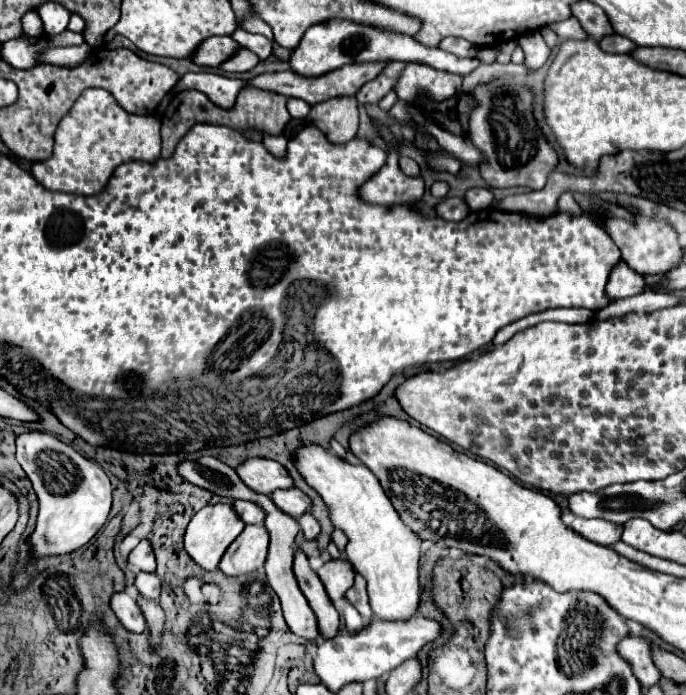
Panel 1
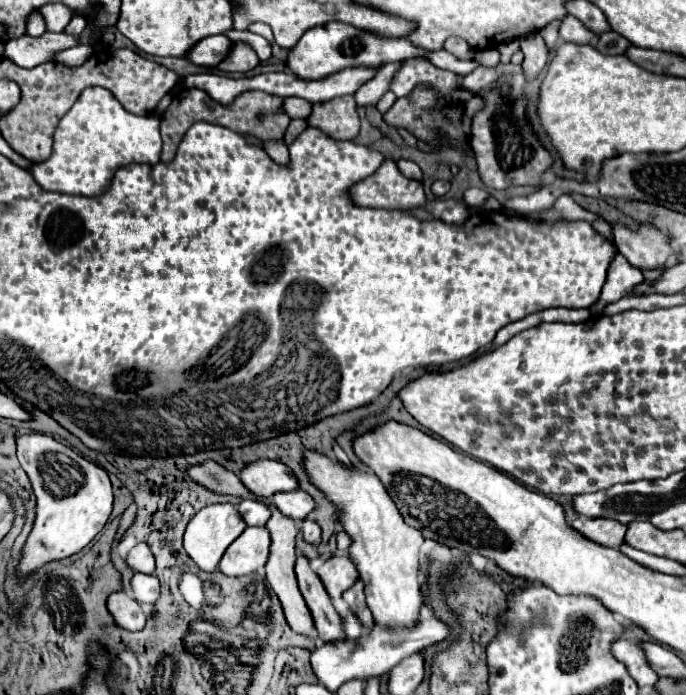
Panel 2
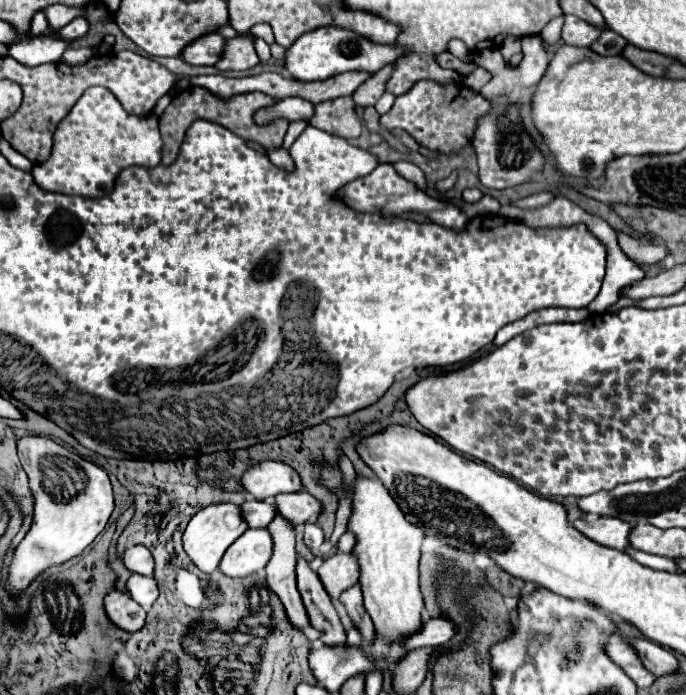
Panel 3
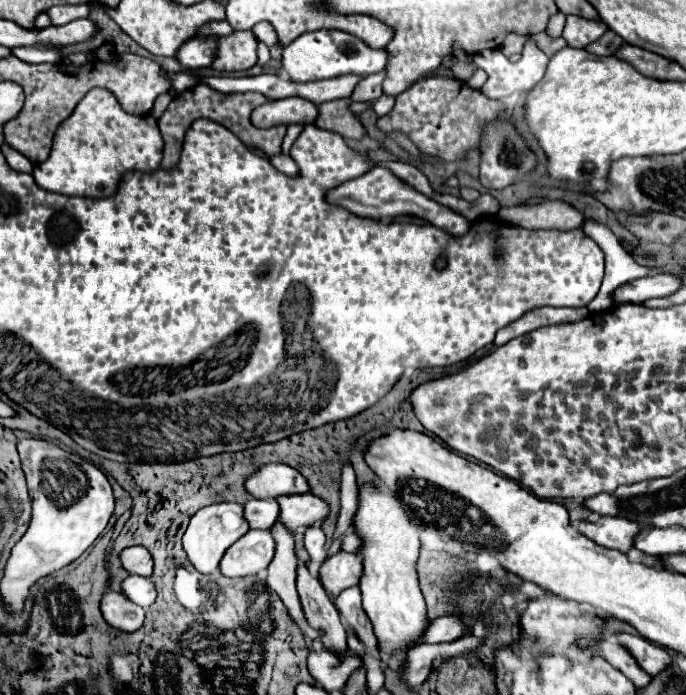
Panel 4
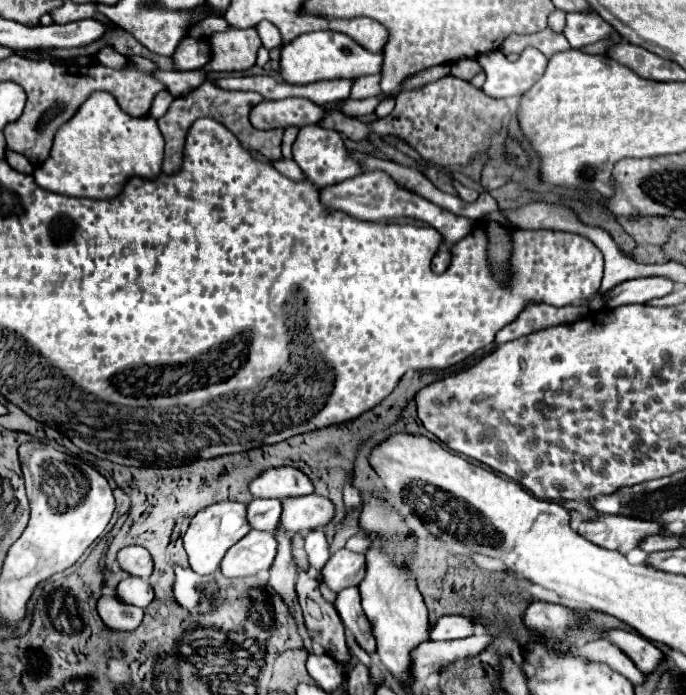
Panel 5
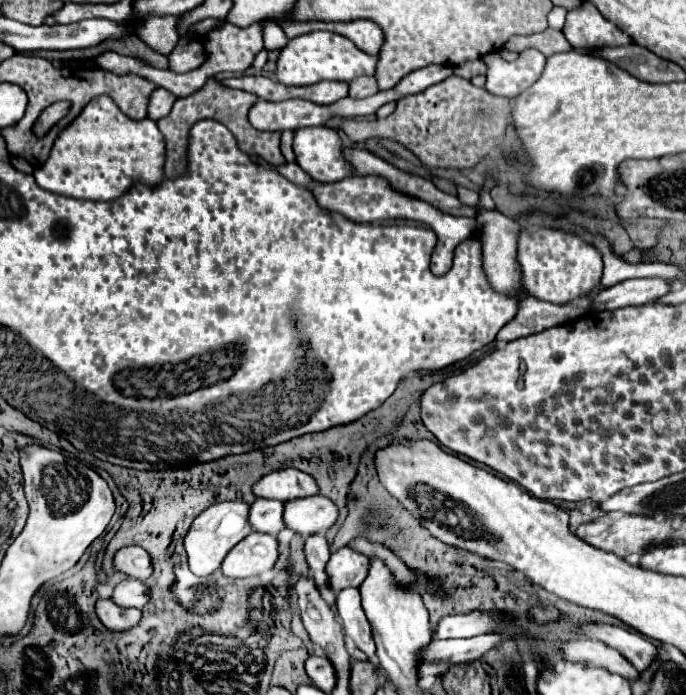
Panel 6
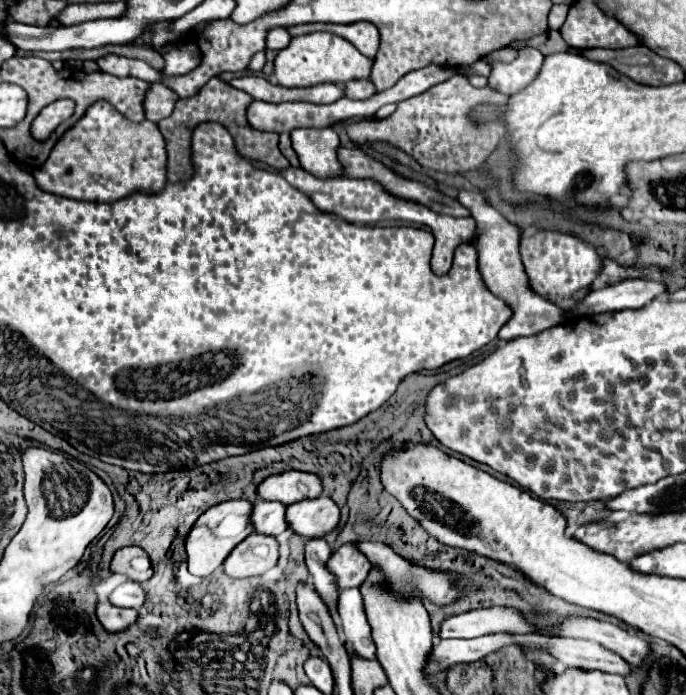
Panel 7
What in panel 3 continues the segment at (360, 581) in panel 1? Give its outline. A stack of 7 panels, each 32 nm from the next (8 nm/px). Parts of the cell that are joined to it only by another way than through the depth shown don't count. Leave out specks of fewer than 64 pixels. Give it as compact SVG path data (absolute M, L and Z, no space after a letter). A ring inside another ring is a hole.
M354 584L354 586L348 588L346 592L342 592L340 600L344 602L350 620L360 628L362 638L364 638L366 642L372 642L372 638L374 638L374 624L372 624L372 620L370 620L370 614L368 614L366 608L364 608L364 598L362 598L360 584Z

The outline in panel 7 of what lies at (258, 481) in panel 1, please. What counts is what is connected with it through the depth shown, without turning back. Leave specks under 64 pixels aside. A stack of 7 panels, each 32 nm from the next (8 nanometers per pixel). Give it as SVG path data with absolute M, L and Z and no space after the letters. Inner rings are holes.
M286 470L264 478L256 494L264 500L278 500L282 504L292 504L304 498L316 498L322 494L322 484L314 474L300 470Z

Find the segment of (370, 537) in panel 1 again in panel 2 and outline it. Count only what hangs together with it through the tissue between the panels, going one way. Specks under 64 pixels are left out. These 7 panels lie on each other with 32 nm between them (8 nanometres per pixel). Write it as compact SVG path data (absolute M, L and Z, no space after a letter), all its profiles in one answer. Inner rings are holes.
M306 450L302 464L310 482L334 504L336 522L352 538L348 556L364 580L366 602L374 620L384 626L414 624L422 606L418 560L424 538L420 538L420 532L404 524L400 512L396 512L392 498L388 492L384 492L384 486L376 474L356 466L346 468L336 458L330 458L318 450Z

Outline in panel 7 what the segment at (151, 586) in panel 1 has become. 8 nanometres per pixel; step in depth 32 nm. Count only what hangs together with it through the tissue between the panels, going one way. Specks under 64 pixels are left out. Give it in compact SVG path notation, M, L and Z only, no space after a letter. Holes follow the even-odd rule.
M126 580L118 588L114 588L114 592L110 594L110 602L124 608L140 608L146 602L146 592L142 590L140 582Z

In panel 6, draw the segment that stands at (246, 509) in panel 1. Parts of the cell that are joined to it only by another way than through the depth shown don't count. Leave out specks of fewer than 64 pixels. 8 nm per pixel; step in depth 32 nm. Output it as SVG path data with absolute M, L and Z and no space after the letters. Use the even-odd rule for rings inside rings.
M256 498L256 502L250 504L250 526L258 532L266 532L266 534L280 534L284 530L284 522L282 522L282 512L284 512L284 504L280 500L264 500L264 498Z

